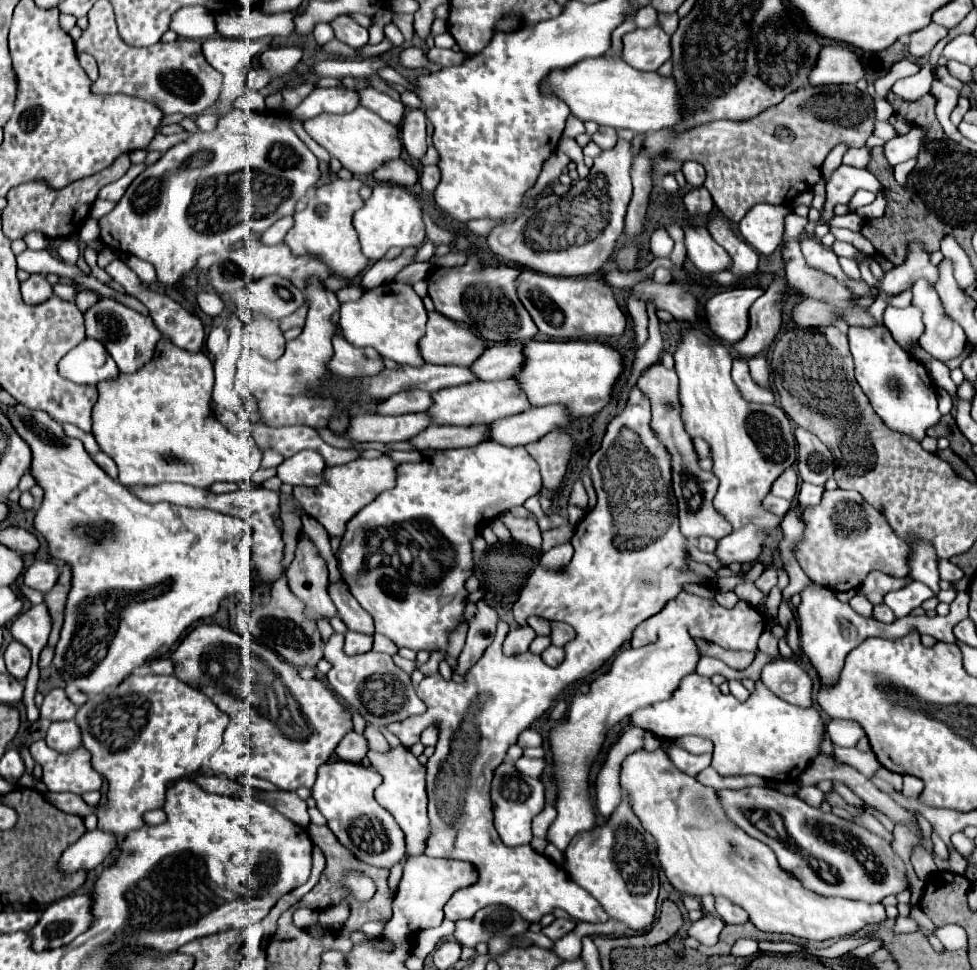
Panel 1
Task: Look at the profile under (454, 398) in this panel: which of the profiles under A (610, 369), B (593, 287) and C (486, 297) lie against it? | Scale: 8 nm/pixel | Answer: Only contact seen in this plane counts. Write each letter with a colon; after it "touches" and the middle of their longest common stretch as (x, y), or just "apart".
A: touches (522, 392)
B: apart
C: apart

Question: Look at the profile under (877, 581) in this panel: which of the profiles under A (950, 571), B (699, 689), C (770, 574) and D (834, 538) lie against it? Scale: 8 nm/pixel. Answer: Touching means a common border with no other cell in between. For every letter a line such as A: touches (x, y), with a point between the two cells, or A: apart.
A: apart
B: apart
C: apart
D: touches (884, 572)

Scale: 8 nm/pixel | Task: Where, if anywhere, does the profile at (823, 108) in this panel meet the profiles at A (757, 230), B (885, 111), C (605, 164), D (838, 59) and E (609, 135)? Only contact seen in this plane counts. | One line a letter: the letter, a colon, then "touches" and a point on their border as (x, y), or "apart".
A: touches (763, 203)
B: touches (873, 109)
C: touches (631, 194)
D: touches (830, 84)
E: apart

